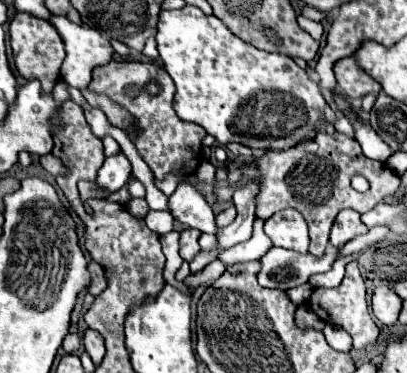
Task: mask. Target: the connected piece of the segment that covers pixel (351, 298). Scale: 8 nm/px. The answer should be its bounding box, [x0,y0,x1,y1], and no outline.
[308,262,380,350]

